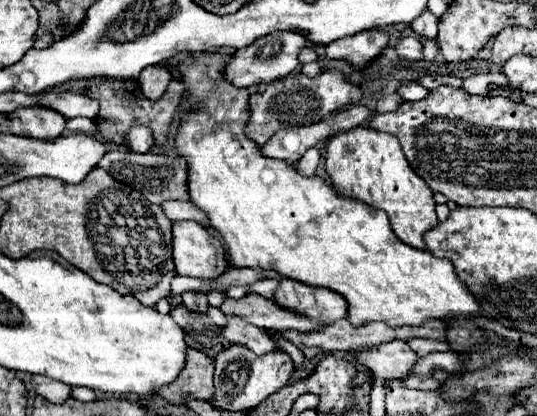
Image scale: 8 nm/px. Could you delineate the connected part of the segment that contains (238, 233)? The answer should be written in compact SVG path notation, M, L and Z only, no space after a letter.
M202 52L174 66L182 74L180 82L186 88L180 110L182 120L174 140L176 152L188 166L190 200L208 216L210 226L224 238L228 264L232 268L272 268L276 272L280 270L282 276L304 284L336 290L348 300L348 320L354 326L362 326L370 320L384 320L390 326L418 326L426 318L446 318L452 352L468 354L468 346L484 342L486 336L482 330L468 322L472 314L480 314L480 306L458 280L450 260L436 258L428 250L416 250L400 242L392 232L384 210L356 198L340 196L336 186L318 174L304 176L298 166L288 166L288 162L276 162L276 158L264 158L260 154L260 146L244 134L244 126L250 118L250 94L246 88L236 88L224 78L226 64L232 58L232 54Z

